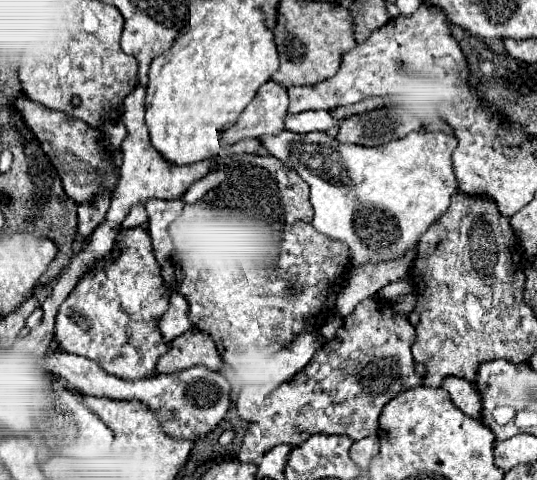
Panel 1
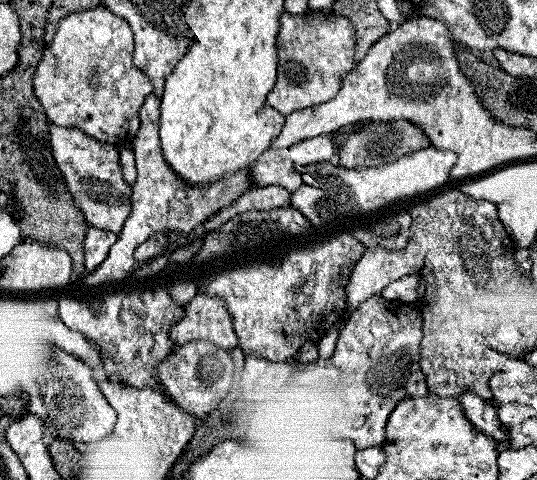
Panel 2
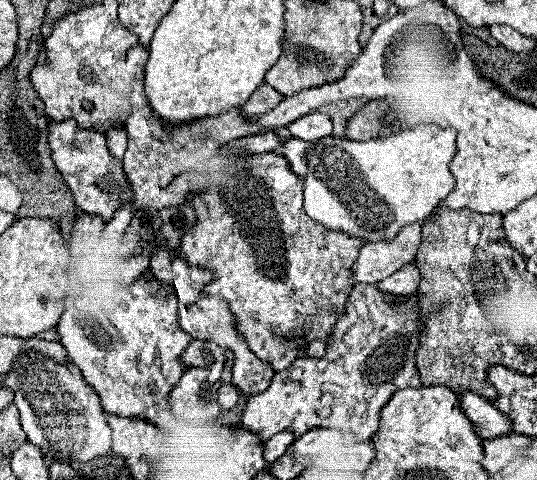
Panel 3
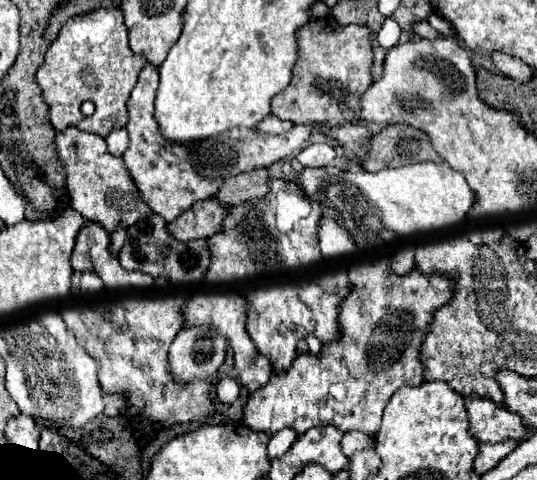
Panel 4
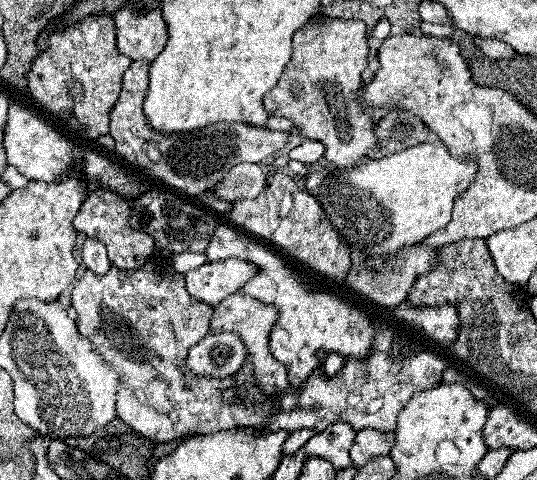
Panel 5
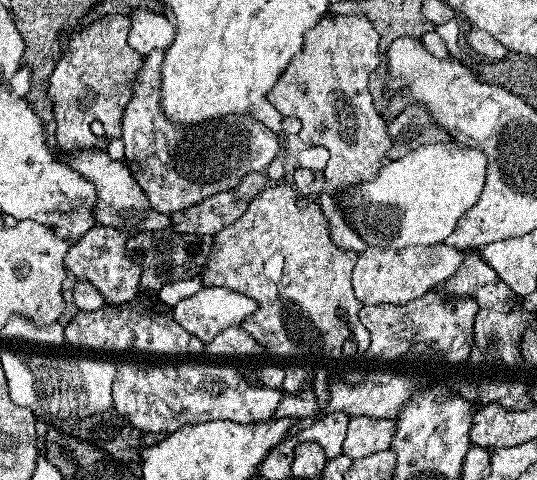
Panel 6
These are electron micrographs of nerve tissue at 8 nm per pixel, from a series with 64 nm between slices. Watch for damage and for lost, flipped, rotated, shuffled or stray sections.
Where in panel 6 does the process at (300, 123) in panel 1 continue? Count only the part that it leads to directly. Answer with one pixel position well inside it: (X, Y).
(316, 158)

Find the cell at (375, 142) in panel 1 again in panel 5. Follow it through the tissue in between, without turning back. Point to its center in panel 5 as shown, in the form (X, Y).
(399, 130)

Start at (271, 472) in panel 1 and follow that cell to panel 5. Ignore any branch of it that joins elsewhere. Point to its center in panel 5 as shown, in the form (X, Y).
(296, 440)

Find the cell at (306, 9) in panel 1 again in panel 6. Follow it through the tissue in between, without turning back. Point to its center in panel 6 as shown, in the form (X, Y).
(327, 87)

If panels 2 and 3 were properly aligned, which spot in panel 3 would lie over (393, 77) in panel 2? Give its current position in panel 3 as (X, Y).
(395, 58)

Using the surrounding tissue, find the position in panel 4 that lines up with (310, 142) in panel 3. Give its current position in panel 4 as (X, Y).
(317, 170)

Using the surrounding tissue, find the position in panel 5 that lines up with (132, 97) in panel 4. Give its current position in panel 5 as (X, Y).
(117, 101)

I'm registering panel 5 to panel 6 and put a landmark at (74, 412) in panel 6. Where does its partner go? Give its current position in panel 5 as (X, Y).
(78, 424)

